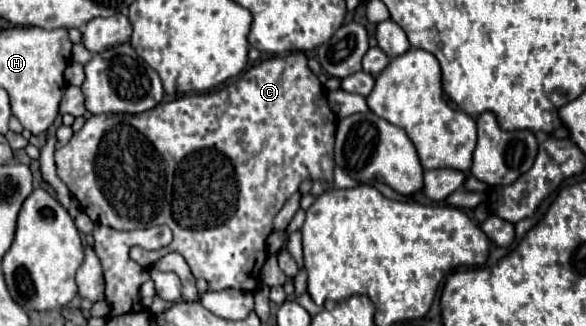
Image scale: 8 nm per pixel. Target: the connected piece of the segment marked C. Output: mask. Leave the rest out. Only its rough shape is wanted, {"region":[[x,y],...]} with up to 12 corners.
{"region":[[305,53],[55,151],[81,209],[183,253],[207,291],[261,287],[337,117]]}

